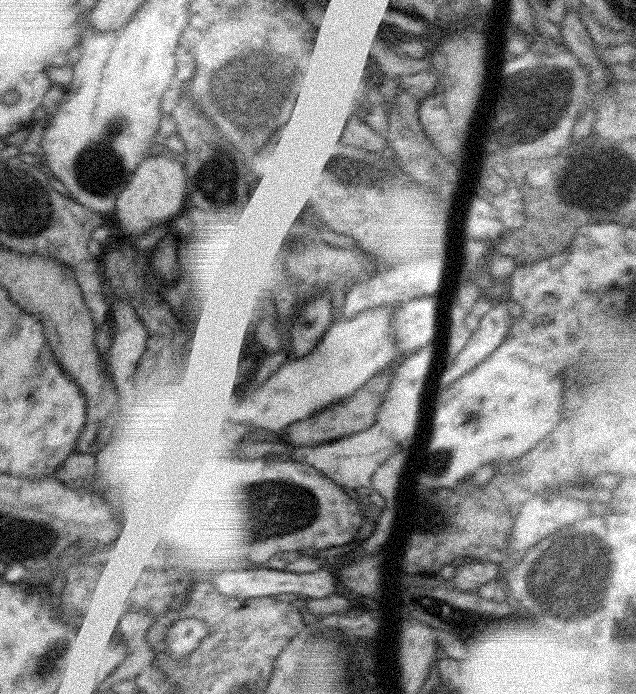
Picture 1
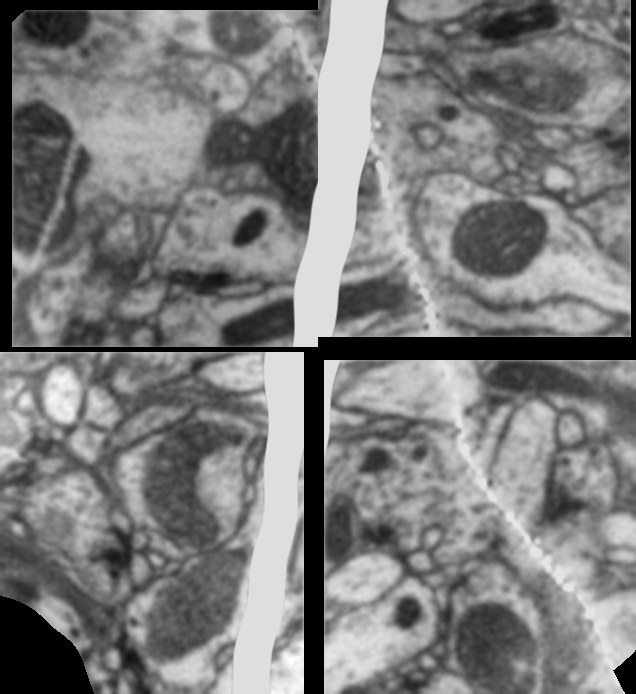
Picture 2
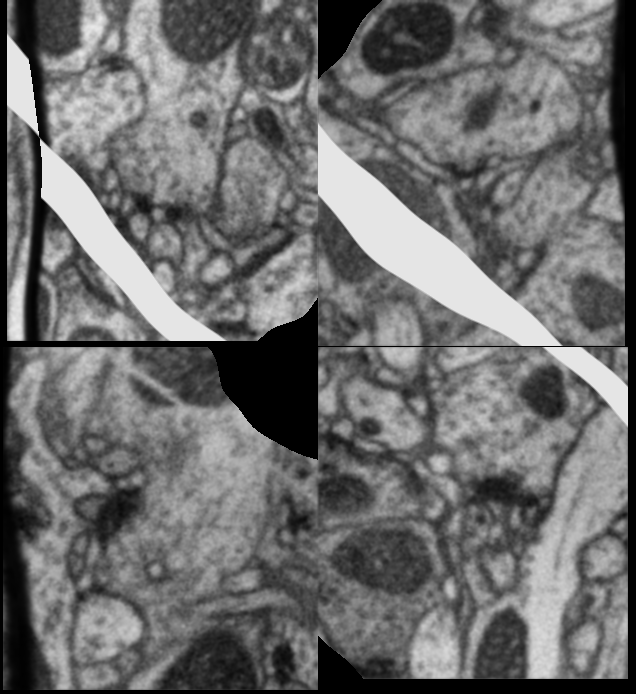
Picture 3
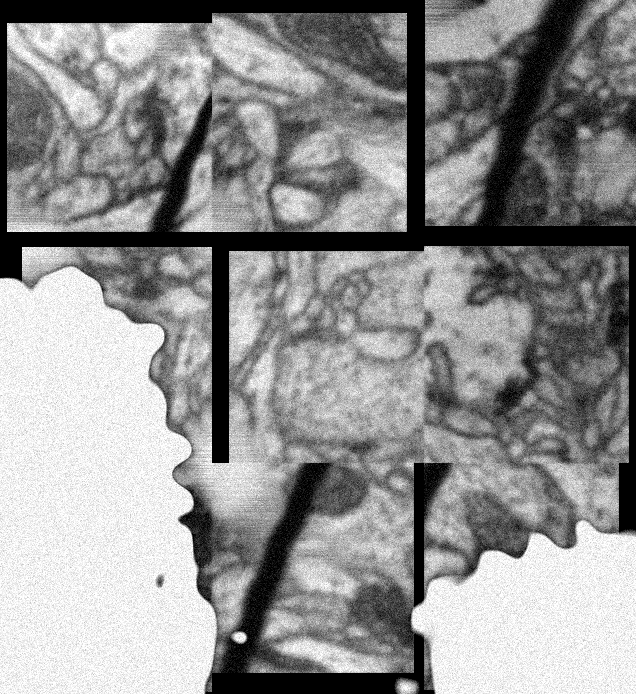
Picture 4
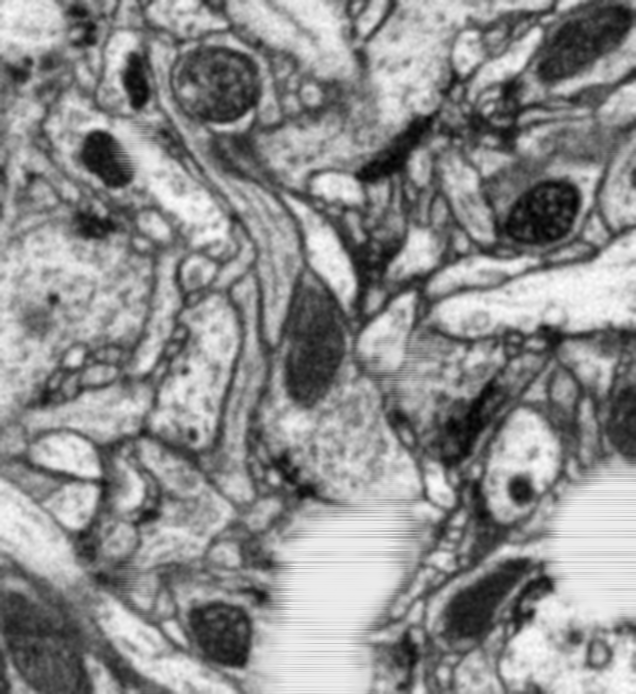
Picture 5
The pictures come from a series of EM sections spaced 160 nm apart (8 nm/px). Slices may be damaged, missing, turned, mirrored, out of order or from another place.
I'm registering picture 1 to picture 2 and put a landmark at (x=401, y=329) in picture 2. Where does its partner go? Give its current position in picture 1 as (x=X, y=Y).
(x=327, y=418)

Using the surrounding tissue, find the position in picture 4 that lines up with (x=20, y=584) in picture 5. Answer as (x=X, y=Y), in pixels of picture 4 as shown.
(x=341, y=71)

